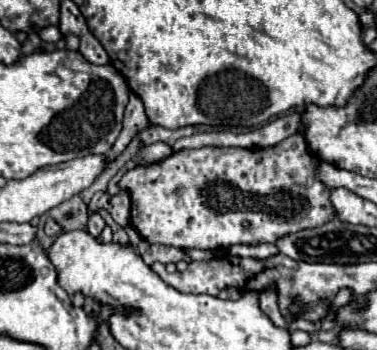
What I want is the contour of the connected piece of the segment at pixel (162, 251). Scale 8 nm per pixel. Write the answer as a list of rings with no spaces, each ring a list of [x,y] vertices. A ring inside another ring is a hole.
[[[142,240],[138,244],[138,252],[140,252],[140,256],[144,258],[144,262],[148,266],[152,266],[154,262],[162,262],[162,264],[178,262],[178,260],[190,262],[190,258],[182,250],[178,250],[178,248],[166,248],[162,244],[150,244],[148,240]]]

